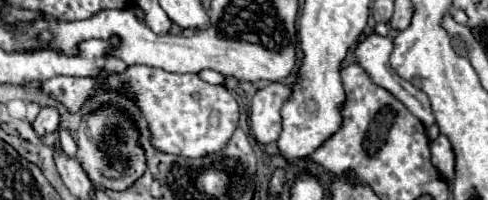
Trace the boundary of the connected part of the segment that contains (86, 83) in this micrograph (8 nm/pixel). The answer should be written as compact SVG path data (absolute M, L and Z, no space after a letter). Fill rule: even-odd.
M53 77L43 81L43 89L51 93L57 101L61 101L69 111L77 111L87 97L93 95L99 81L91 77Z

